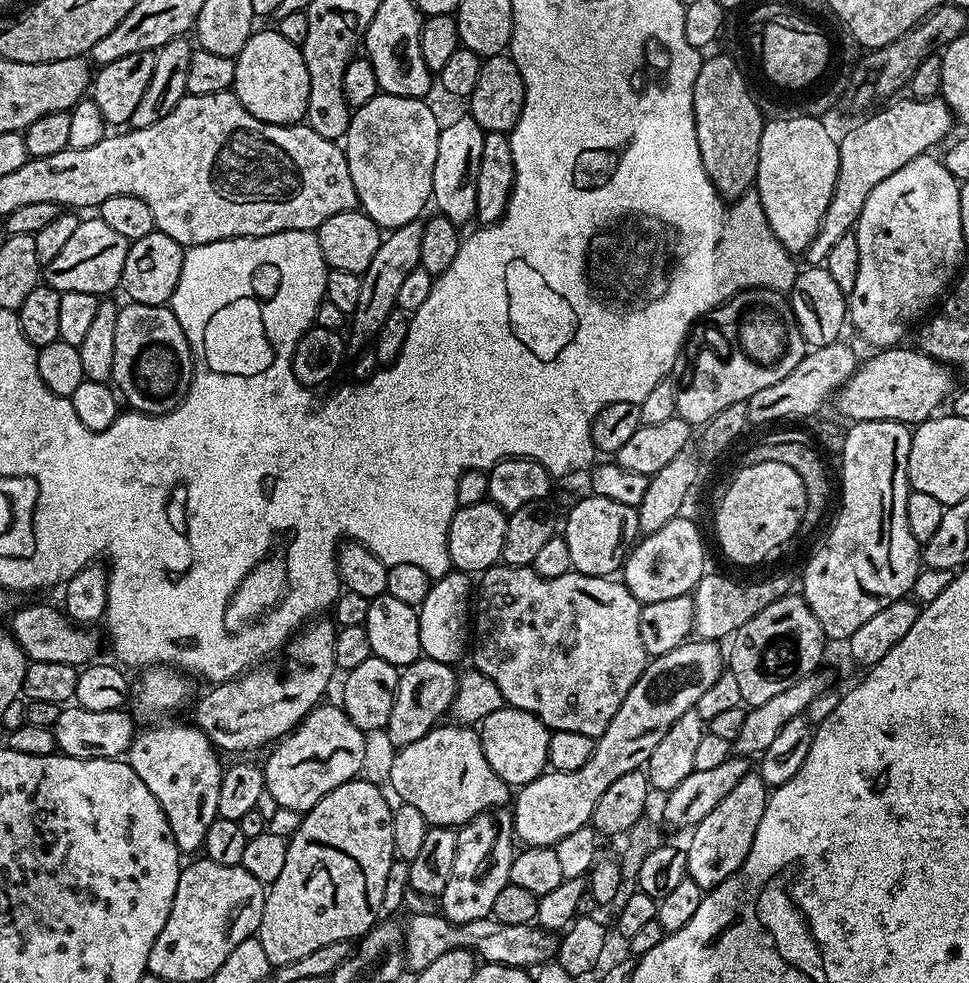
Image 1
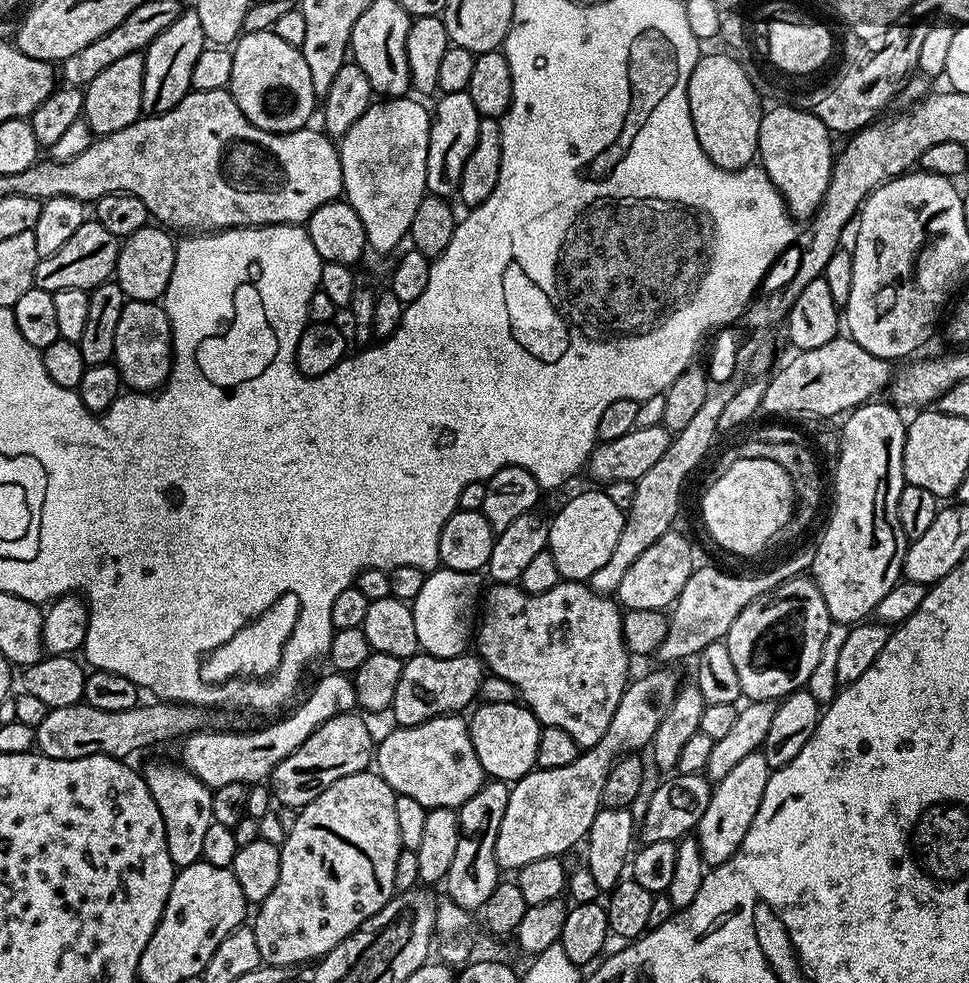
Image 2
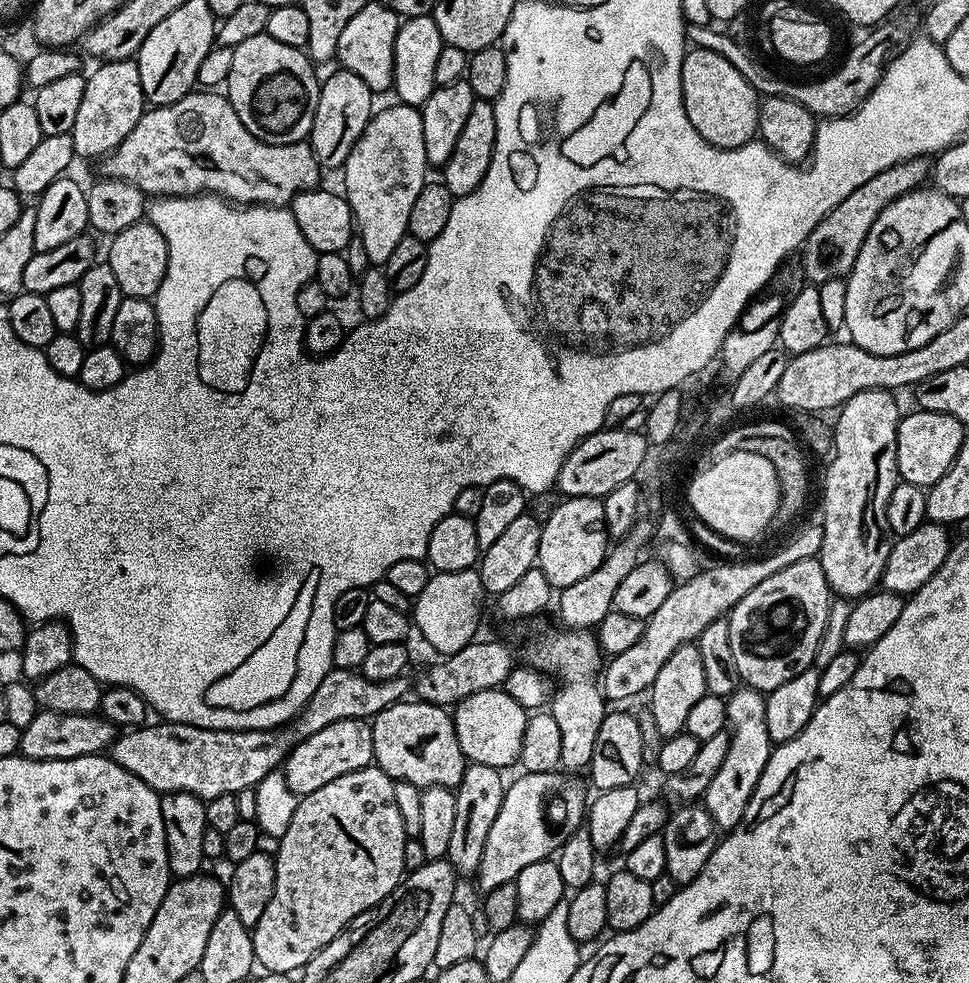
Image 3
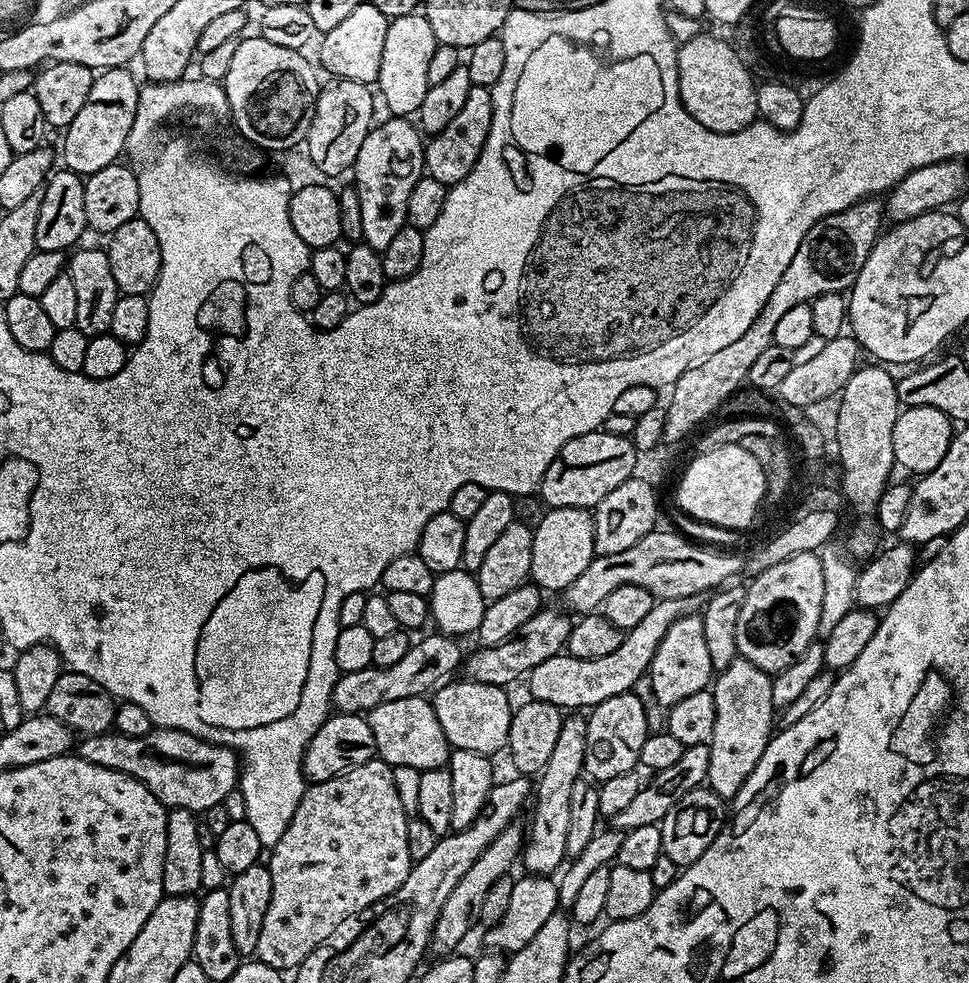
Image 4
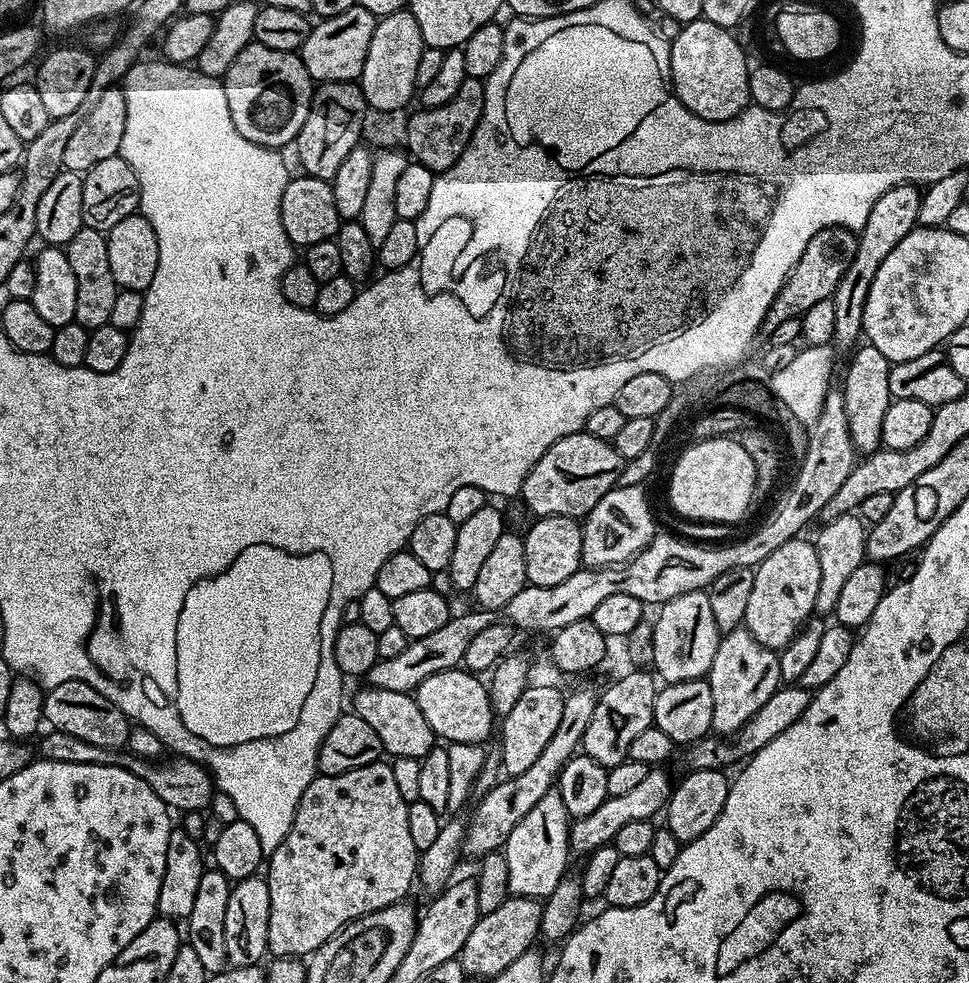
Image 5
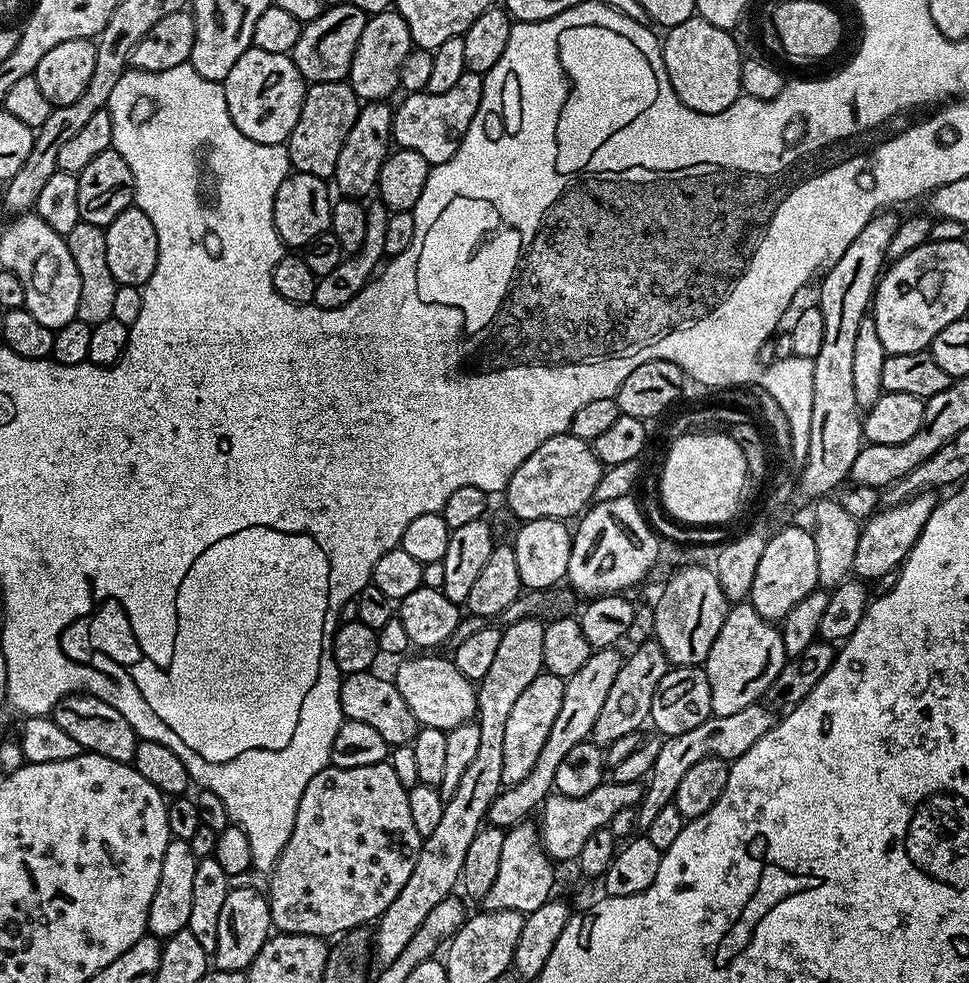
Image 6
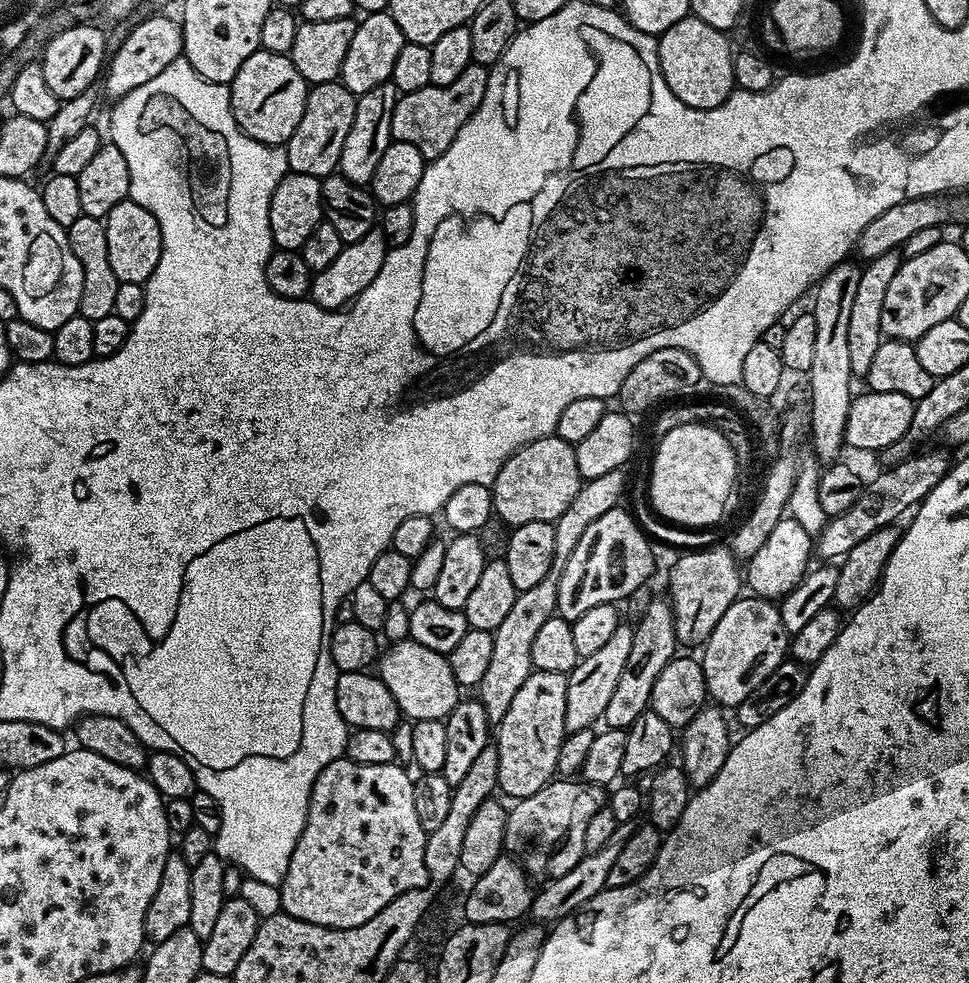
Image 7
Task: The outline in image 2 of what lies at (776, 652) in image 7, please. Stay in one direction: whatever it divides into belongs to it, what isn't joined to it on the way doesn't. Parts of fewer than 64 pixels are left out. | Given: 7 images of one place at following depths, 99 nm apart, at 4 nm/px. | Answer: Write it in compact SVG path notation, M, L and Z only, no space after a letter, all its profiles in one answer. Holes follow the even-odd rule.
M758 751L746 754L746 758L726 774L726 778L715 781L710 806L706 806L706 814L702 814L694 829L694 838L700 844L705 865L726 862L736 853L738 846L742 846L742 838L746 838L746 830L750 830L750 822L754 822L754 814L758 814L758 806L762 806L762 794L766 794L769 775L763 751Z

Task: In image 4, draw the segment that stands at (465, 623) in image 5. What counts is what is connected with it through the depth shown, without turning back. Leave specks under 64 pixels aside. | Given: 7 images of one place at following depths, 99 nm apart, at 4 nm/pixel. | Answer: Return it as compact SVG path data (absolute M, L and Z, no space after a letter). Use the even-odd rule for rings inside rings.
M435 634L417 639L410 650L395 666L367 668L337 675L332 691L332 708L340 714L367 714L382 702L394 702L398 698L424 696L431 693L441 682L453 675L452 671L462 664L462 652L453 637Z

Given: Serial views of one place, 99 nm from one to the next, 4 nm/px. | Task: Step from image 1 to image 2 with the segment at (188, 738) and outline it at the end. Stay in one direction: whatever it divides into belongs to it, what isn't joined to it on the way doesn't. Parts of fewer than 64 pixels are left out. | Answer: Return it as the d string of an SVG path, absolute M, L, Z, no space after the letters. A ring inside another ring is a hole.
M179 763L148 764L142 768L142 775L158 810L164 819L166 846L177 869L197 863L201 859L202 842L206 830L213 823L213 789L207 788L201 780Z

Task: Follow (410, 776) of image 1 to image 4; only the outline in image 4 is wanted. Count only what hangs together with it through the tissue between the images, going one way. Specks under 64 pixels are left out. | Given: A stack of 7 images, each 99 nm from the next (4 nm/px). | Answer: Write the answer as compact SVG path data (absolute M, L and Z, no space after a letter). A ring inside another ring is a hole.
M411 696L398 698L394 702L382 702L367 713L366 719L370 730L374 730L377 757L393 768L414 766L427 770L447 765L450 745L446 734L442 734L442 726L438 726L438 714L434 714L431 699Z

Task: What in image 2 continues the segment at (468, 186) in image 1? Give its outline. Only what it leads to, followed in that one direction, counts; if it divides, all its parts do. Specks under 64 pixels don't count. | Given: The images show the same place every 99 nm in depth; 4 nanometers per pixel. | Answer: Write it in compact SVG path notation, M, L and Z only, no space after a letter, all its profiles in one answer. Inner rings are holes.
M468 91L445 92L439 98L436 109L433 107L430 112L432 125L426 150L426 186L433 196L452 198L460 191L462 169L466 166L466 158L470 158L470 150L474 150L474 142L478 142L482 117Z

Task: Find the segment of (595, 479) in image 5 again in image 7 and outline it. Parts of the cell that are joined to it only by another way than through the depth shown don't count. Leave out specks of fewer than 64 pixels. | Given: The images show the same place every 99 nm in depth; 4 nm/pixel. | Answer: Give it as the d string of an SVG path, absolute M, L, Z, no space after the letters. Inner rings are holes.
M555 434L524 444L498 470L498 478L490 485L492 511L509 526L526 522L554 522L574 502L582 481L573 445Z

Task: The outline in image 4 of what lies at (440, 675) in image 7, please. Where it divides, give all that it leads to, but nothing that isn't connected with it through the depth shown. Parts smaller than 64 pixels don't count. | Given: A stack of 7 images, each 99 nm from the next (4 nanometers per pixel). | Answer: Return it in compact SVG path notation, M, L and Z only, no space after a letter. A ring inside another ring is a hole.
M467 678L459 679L441 683L430 696L434 714L438 714L438 726L442 726L442 734L446 734L449 745L453 749L474 750L487 757L491 757L492 752L498 751L499 748L500 751L507 749L510 722L514 711L514 704L508 701L508 696L504 693L507 691L499 684L483 684Z

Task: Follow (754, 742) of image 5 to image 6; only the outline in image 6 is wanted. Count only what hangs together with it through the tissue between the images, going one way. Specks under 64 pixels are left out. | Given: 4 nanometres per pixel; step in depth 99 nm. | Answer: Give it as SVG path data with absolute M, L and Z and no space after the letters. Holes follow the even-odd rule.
M757 702L746 706L746 710L738 710L738 714L711 715L706 722L702 722L702 726L694 726L694 730L667 737L660 745L658 758L654 758L654 766L646 780L644 797L636 808L637 829L648 829L650 822L654 822L654 817L675 801L678 782L682 782L682 774L686 774L690 766L711 756L729 762L739 761L740 756L746 754L746 750L750 750L750 746L754 746L758 738L762 738L762 734L771 732L773 723L773 709L763 702Z

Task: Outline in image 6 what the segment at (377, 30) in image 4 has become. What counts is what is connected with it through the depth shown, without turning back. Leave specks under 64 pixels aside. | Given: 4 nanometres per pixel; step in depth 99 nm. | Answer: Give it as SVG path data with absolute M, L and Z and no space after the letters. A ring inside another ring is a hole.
M350 2L325 7L321 16L314 18L300 29L300 37L291 52L294 63L303 74L305 81L321 84L344 80L354 62L354 50L358 50L358 38L366 30L369 13L363 12Z

